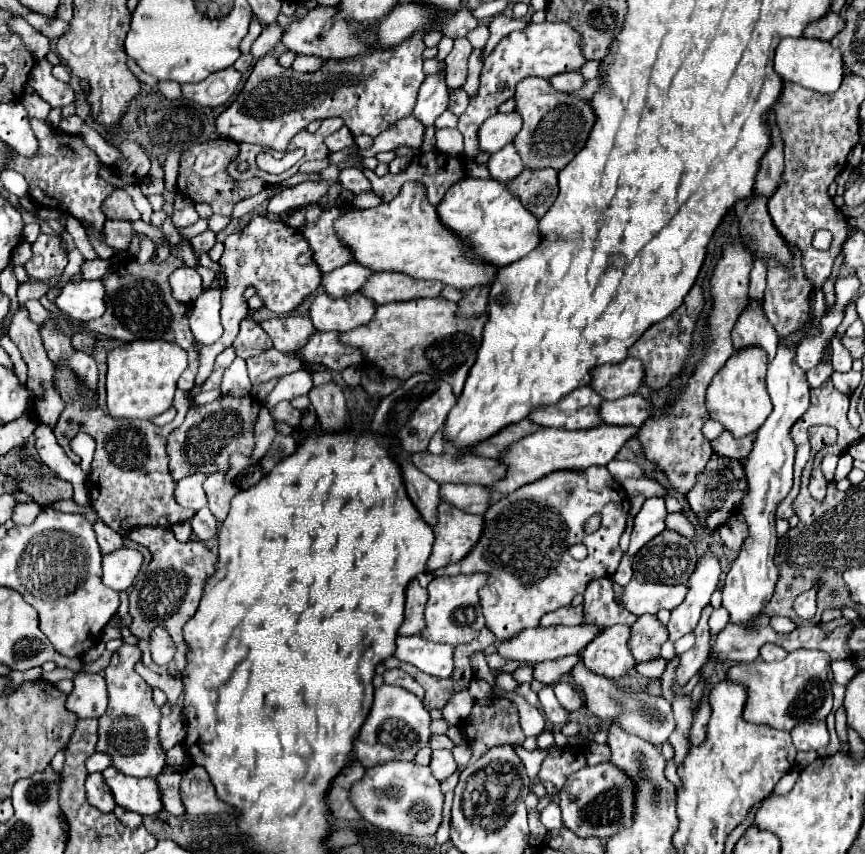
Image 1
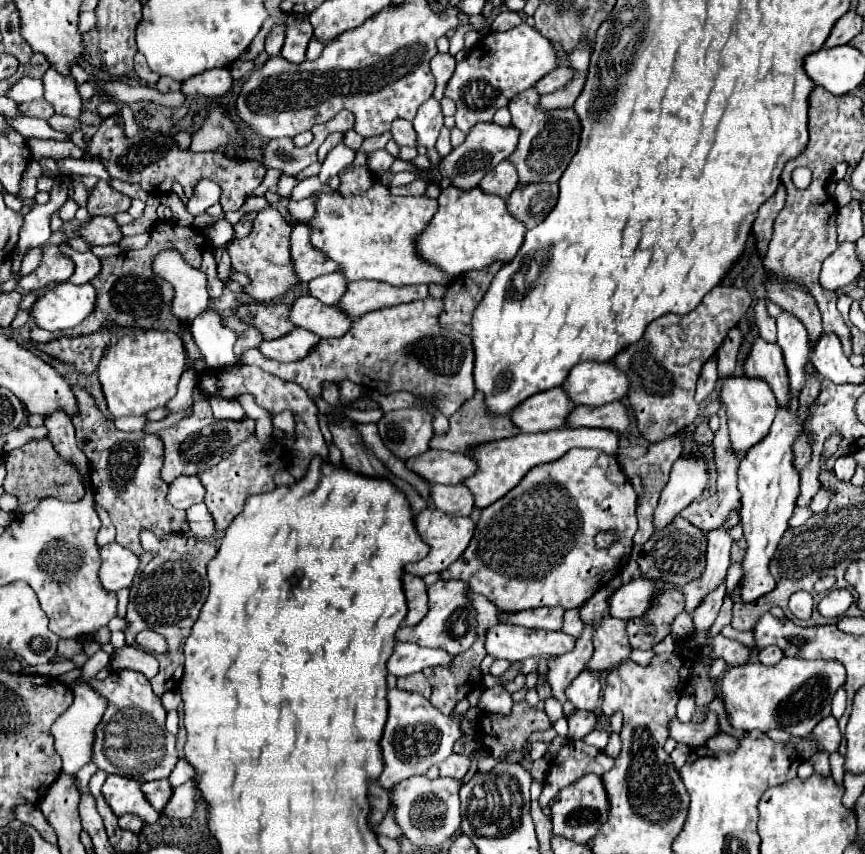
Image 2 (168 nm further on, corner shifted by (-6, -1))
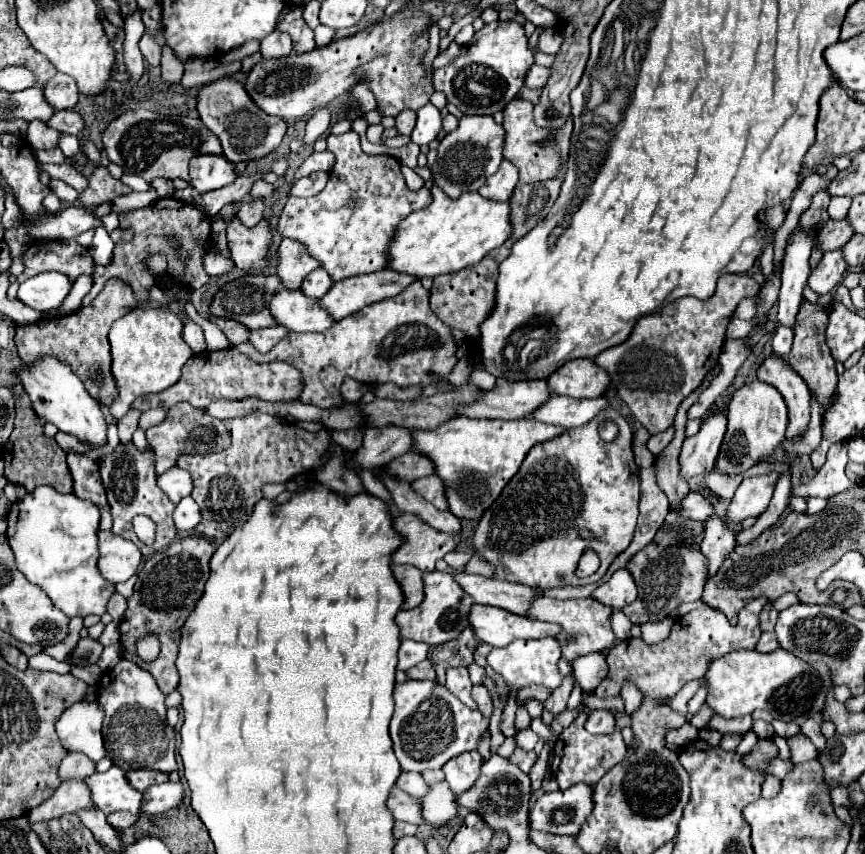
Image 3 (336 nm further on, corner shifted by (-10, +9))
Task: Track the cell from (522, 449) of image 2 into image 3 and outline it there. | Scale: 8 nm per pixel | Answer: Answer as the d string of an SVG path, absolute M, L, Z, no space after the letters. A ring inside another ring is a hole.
M457 417L441 423L433 431L413 431L413 449L433 461L437 477L445 483L447 507L457 519L479 521L493 505L507 481L519 471L525 455L535 443L549 441L565 433L563 427L545 425L535 419L469 419Z

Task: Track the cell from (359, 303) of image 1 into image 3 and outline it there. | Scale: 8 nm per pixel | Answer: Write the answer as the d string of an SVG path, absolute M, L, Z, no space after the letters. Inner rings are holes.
M281 289L271 299L273 317L289 331L327 331L335 321L325 315L317 299L305 297L299 289Z

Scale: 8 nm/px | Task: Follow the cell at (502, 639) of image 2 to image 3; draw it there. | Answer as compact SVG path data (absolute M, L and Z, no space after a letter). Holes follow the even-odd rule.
M473 605L469 613L469 623L475 637L491 647L505 647L515 639L541 639L547 635L559 635L559 627L553 623L533 621L509 611L485 605Z

